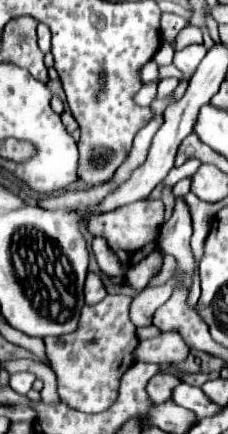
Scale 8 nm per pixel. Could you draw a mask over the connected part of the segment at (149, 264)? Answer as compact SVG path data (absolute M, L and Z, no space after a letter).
M157 248L157 252L151 254L151 256L147 256L141 264L135 264L135 266L131 266L131 268L127 270L125 276L129 276L129 278L127 278L129 284L131 284L135 290L143 290L143 288L149 284L149 280L151 280L151 276L153 276L153 270L159 266L159 262L163 262L163 250L161 250L161 248Z

